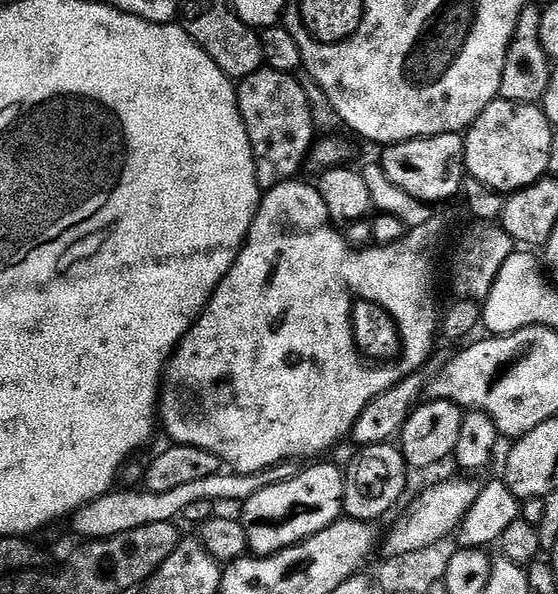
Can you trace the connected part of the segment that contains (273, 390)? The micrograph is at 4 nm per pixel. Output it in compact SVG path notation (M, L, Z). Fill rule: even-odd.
M292 181L282 183L270 188L260 198L259 211L255 215L253 225L249 229L247 239L243 243L243 248L239 250L237 261L229 269L229 273L217 285L213 297L207 302L207 308L199 314L199 320L189 329L187 336L180 341L175 349L175 354L171 356L171 362L167 365L165 378L161 384L161 423L167 426L167 431L172 435L176 444L184 443L190 447L200 447L206 451L211 451L219 456L224 464L227 463L232 472L240 475L257 473L266 467L276 467L278 463L288 461L311 461L316 457L323 457L330 447L335 447L343 438L350 436L355 430L357 417L381 393L385 393L393 385L400 381L400 374L411 375L420 370L423 362L431 355L431 350L435 347L435 334L438 336L441 331L441 307L439 311L439 295L435 292L435 259L431 256L431 247L427 243L435 243L439 239L439 234L443 231L443 223L439 217L433 217L425 225L412 227L407 232L406 239L399 243L385 243L382 245L370 245L364 251L354 251L347 244L347 239L339 230L332 226L332 219L329 217L329 209L325 209L325 201L321 201L321 193L318 186L307 183ZM353 297L364 299L365 301L377 301L379 304L387 304L390 312L400 319L402 324L401 332L407 338L407 351L404 361L401 364L400 374L393 370L384 372L375 370L364 370L359 366L359 359L354 354L352 348L351 330L349 329L349 315L352 312Z

